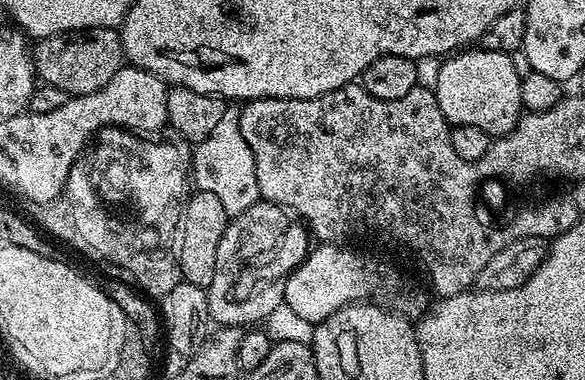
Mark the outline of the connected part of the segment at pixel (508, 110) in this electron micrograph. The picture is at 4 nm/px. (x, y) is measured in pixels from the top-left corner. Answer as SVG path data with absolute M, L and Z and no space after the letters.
M461 49L445 58L436 75L434 90L438 109L452 125L478 125L493 137L508 135L516 127L525 110L522 101L522 71L516 68L511 54L506 51Z

